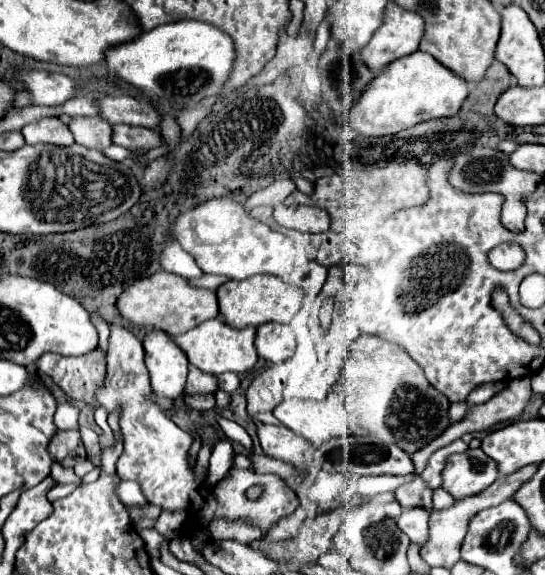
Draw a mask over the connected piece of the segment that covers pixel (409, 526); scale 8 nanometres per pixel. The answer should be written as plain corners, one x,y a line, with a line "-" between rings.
405,509
397,523
399,523
401,531
409,537
411,543
423,547
425,539
429,539
429,511

